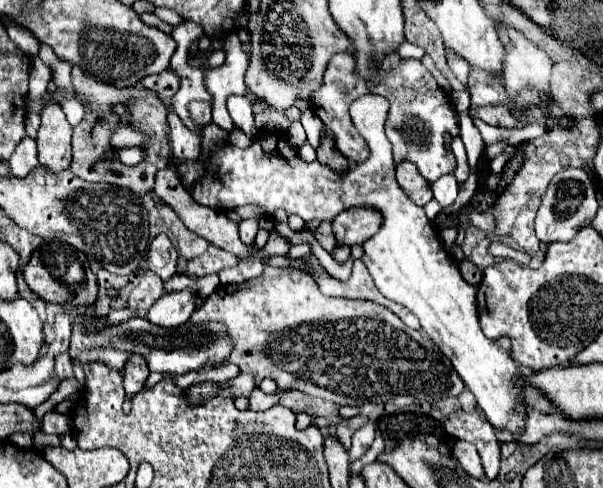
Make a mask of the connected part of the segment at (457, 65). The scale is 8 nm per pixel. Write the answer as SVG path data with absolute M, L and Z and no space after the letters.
M446 48L446 60L448 60L448 66L450 66L450 70L454 72L454 76L456 76L462 84L466 84L466 82L468 82L468 68L470 68L470 66L464 62L464 58L462 58L462 56L458 58L452 50Z

